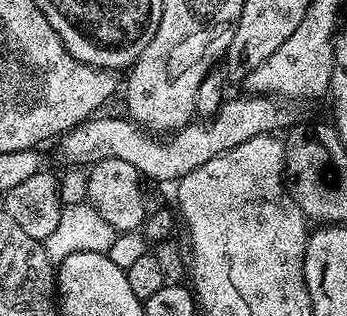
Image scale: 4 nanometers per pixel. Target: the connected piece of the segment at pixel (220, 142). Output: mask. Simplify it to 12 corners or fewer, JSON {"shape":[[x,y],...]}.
{"shape":[[225,100],[165,137],[96,115],[59,138],[72,167],[132,163],[175,183],[210,159],[297,124],[295,100]]}

